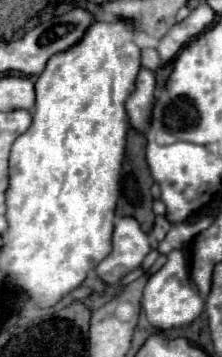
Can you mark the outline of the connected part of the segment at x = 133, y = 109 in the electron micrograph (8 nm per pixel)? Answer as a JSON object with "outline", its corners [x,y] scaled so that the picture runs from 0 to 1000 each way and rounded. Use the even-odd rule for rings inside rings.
{"outline":[[[640,190],[613,218],[613,252],[568,280],[568,314],[586,353],[613,370],[649,370],[685,331],[685,297],[694,297],[694,207],[667,190]]]}

